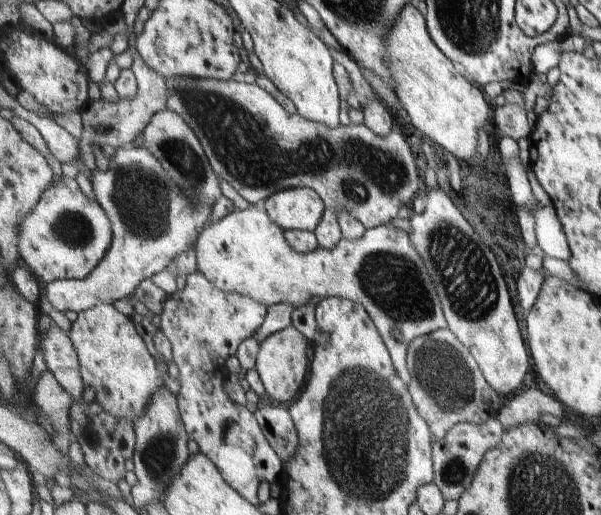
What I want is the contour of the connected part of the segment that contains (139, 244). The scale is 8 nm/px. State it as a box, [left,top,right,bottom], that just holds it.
[45,146,212,314]

